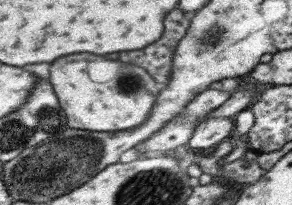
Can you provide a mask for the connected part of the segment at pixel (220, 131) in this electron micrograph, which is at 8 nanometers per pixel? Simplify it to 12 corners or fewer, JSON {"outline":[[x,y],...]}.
{"outline":[[231,117],[208,118],[196,126],[188,148],[214,148],[227,139]]}

